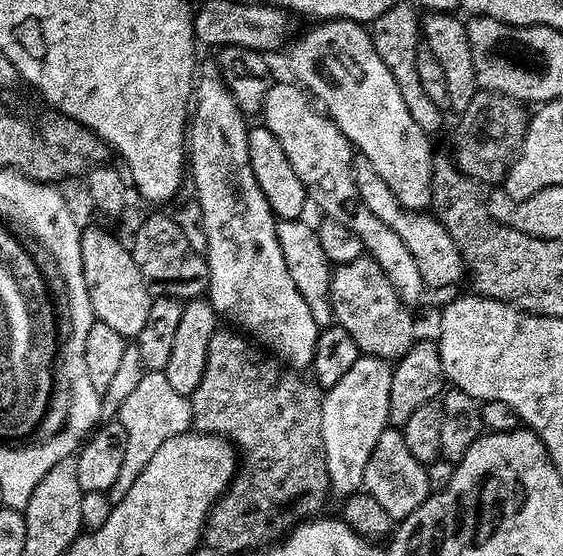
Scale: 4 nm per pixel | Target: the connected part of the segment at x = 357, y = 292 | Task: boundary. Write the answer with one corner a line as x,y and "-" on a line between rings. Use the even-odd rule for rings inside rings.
365,254
354,258
354,262
333,267
330,302
333,321
340,324
342,330
350,334
350,338
354,338
363,355
395,362
416,345
418,333
416,324
408,313
411,312
409,305
398,298
394,286
390,286
390,278
386,278
382,266
378,266
372,256

